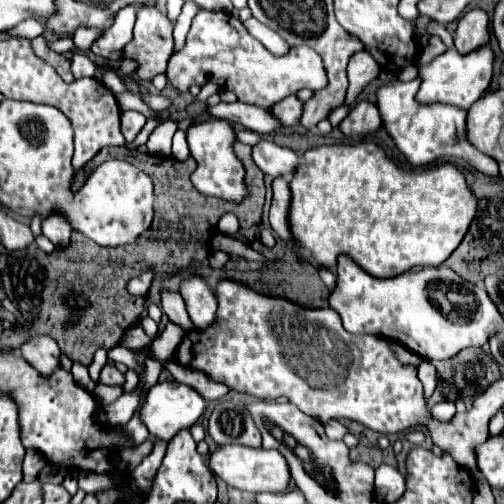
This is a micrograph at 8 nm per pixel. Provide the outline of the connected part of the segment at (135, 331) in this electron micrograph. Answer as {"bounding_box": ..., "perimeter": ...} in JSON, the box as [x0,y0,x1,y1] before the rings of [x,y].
{"bounding_box":[120,325,152,351],"perimeter":[[[132,325],[132,327],[128,327],[128,329],[124,331],[122,341],[120,341],[122,347],[132,349],[132,351],[140,351],[140,349],[148,347],[150,343],[152,343],[152,337],[148,337],[140,325]]]}

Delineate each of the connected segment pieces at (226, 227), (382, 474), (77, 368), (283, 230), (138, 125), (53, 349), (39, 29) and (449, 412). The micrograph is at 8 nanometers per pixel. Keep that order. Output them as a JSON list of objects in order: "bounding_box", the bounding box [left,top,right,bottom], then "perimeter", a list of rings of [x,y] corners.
[{"bounding_box":[218,213,240,235],"perimeter":[[[224,213],[224,215],[220,217],[220,221],[218,221],[218,229],[220,229],[222,233],[228,233],[228,235],[238,233],[238,229],[240,229],[238,217],[236,217],[234,213]]]},{"bounding_box":[376,465,406,503],"perimeter":[[[392,465],[376,469],[376,497],[384,503],[394,503],[406,491],[406,477]]]},{"bounding_box":[71,362,96,391],"perimeter":[[[74,362],[71,368],[75,381],[88,391],[92,391],[96,386],[88,372],[88,368],[79,362]]]},{"bounding_box":[270,179,292,243],"perimeter":[[[274,179],[274,197],[272,197],[272,207],[270,207],[270,225],[272,229],[278,233],[278,237],[286,243],[292,243],[292,235],[290,235],[290,221],[286,219],[286,215],[290,215],[290,187],[286,179]]]},{"bounding_box":[122,111,146,143],"perimeter":[[[124,111],[122,113],[122,135],[128,143],[132,143],[136,139],[136,135],[140,133],[140,129],[144,127],[146,117],[138,111]]]},{"bounding_box":[20,335,60,375],"perimeter":[[[38,335],[38,339],[30,339],[30,343],[24,343],[20,349],[22,357],[42,375],[50,375],[50,371],[54,371],[60,363],[60,347],[48,335]]]},{"bounding_box":[8,19,46,39],"perimeter":[[[28,19],[28,21],[24,21],[24,23],[18,25],[18,27],[14,27],[14,29],[8,31],[8,33],[10,33],[10,35],[16,35],[16,37],[28,37],[28,39],[34,39],[34,37],[42,35],[44,31],[46,31],[44,23],[40,23],[40,21],[36,21],[36,19]]]},{"bounding_box":[432,401,456,421],"perimeter":[[[438,401],[438,403],[432,407],[432,415],[434,415],[436,419],[440,419],[440,421],[452,419],[454,413],[456,413],[456,409],[454,409],[454,403],[450,403],[450,401]]]}]

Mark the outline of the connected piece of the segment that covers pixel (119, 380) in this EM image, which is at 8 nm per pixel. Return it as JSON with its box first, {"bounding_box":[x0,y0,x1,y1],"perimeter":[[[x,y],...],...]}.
{"bounding_box":[100,363,124,385],"perimeter":[[[106,363],[100,371],[100,383],[104,383],[104,385],[124,385],[124,375],[112,363]]]}

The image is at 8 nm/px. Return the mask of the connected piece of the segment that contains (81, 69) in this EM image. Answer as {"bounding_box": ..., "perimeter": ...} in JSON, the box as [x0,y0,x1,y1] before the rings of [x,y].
{"bounding_box":[72,53,98,79],"perimeter":[[[76,53],[72,57],[72,73],[76,79],[82,79],[82,77],[94,77],[98,71],[98,63],[88,57],[86,53]]]}

